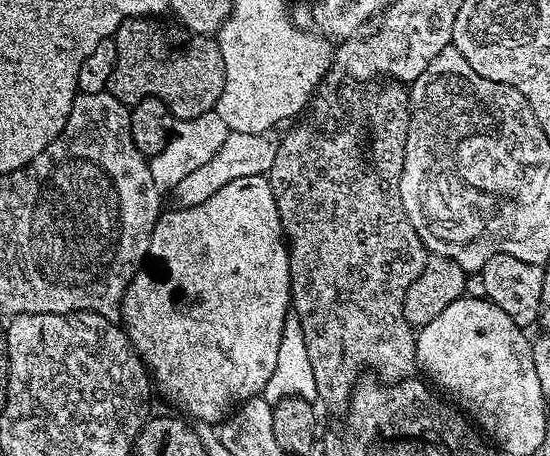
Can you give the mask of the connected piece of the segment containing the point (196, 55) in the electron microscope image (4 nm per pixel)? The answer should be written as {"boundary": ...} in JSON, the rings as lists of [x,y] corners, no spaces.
{"boundary":[[[134,16],[117,26],[113,37],[117,46],[117,66],[111,75],[109,91],[128,106],[141,102],[146,96],[155,96],[165,102],[165,106],[169,106],[176,121],[214,112],[215,104],[225,90],[225,58],[221,58],[218,39],[191,34],[186,37],[188,40],[184,44],[170,44],[166,34],[155,24],[158,23],[154,19]]]}

